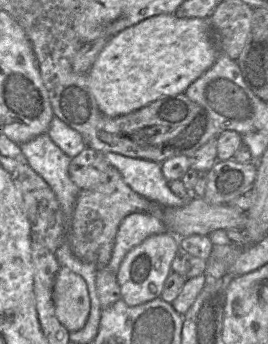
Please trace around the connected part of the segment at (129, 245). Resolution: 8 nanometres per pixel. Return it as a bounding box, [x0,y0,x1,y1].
[107,212,167,274]

